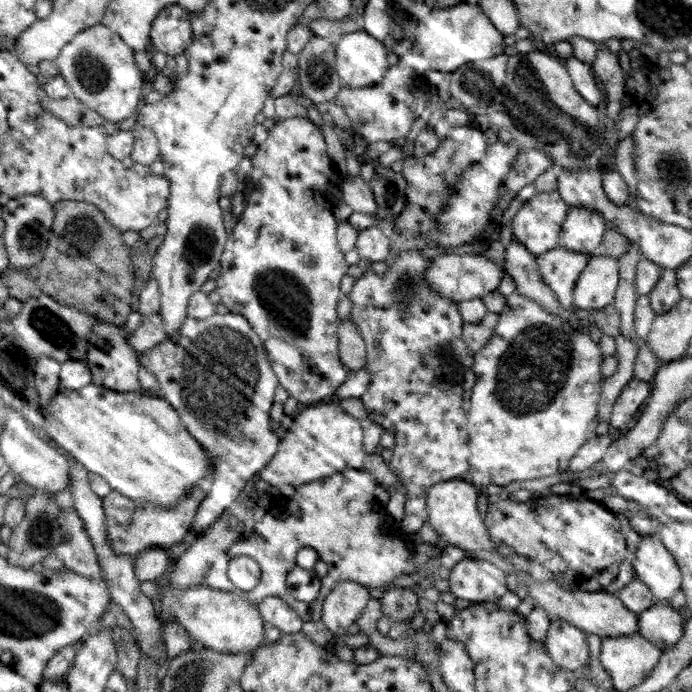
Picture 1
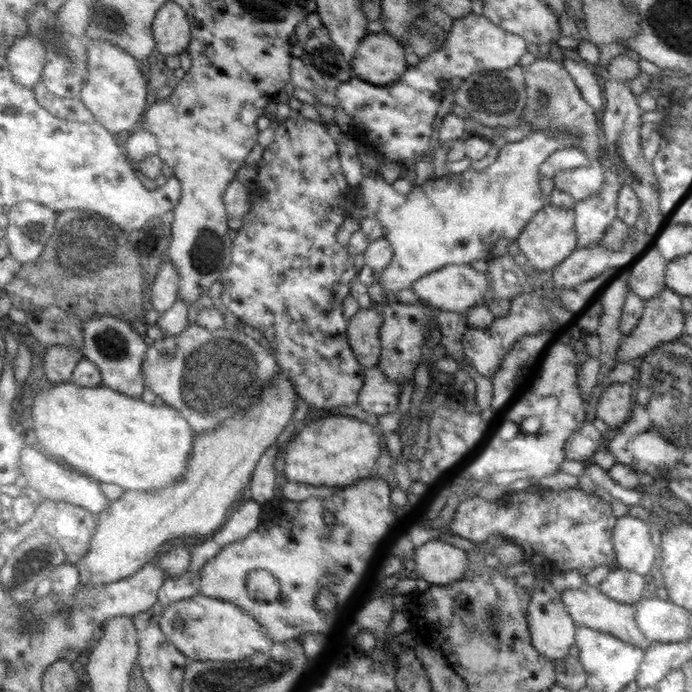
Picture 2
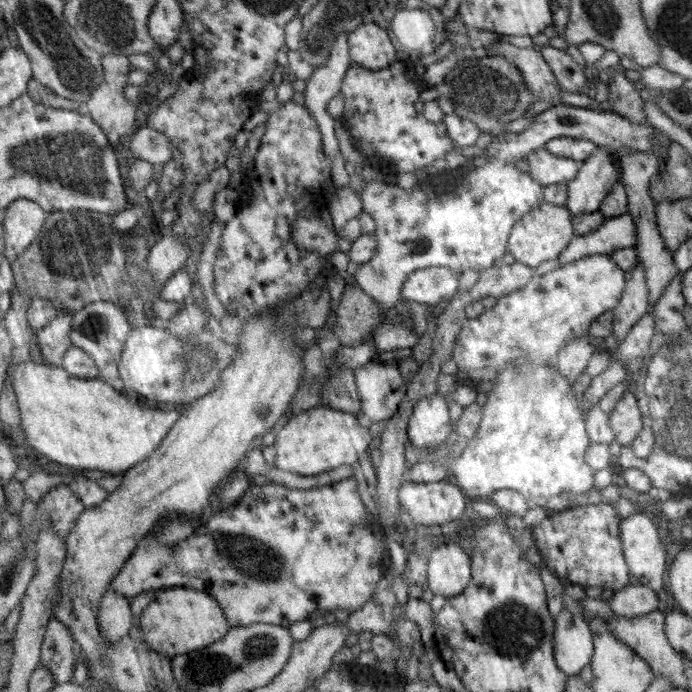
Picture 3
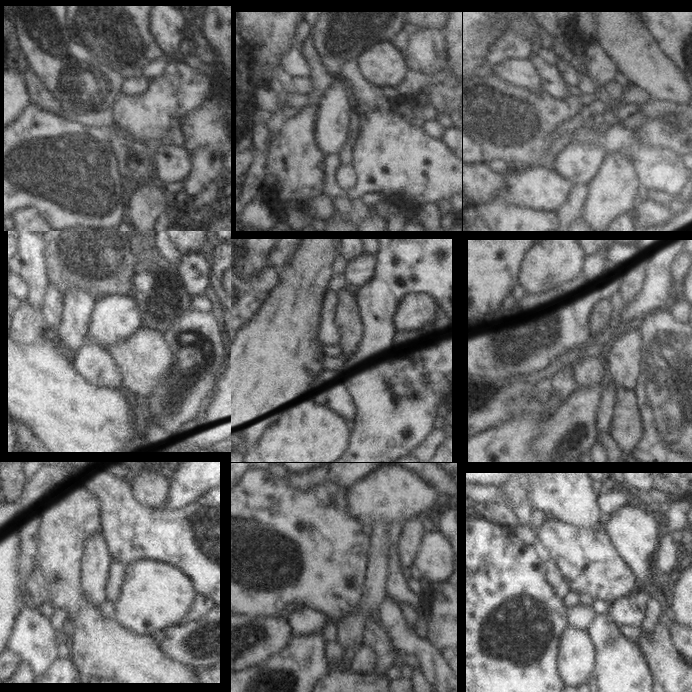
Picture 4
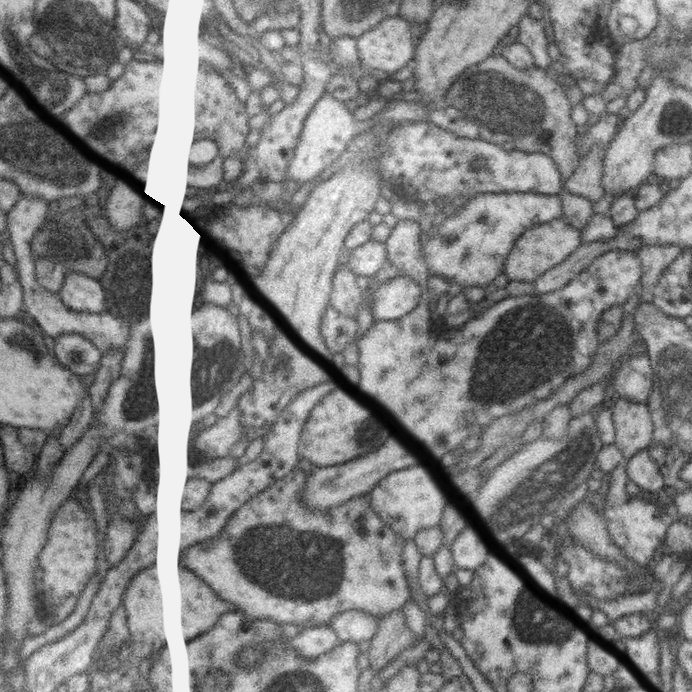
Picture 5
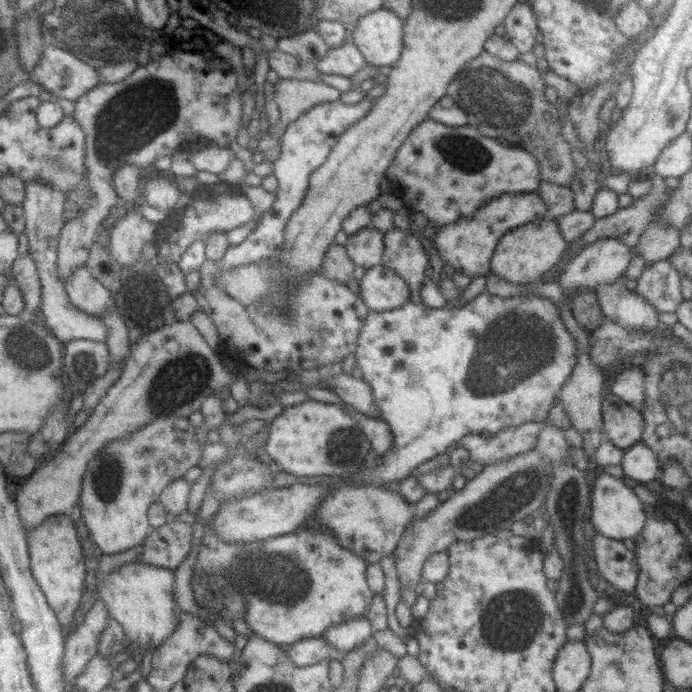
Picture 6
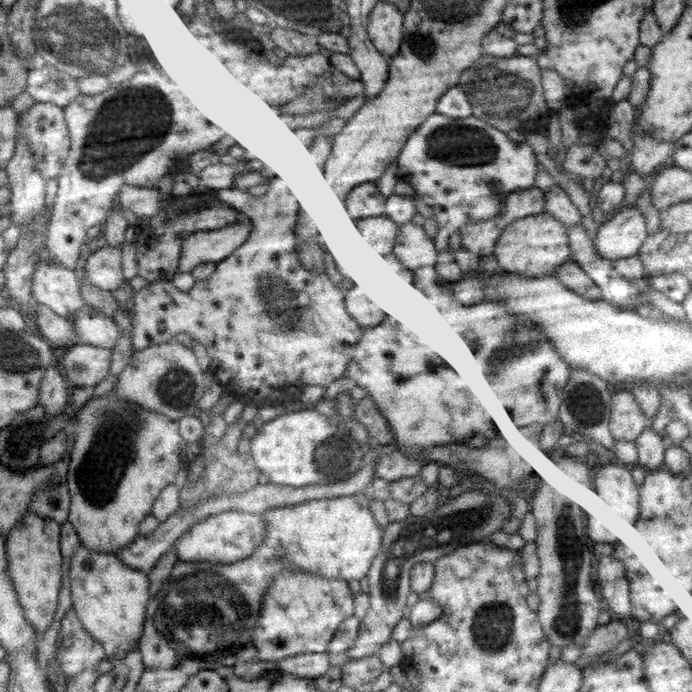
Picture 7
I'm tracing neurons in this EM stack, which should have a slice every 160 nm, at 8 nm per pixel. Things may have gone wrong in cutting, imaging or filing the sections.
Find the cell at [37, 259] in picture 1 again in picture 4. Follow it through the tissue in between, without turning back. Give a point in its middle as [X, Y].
[31, 226]

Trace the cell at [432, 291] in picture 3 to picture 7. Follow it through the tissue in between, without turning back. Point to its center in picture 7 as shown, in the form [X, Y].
[368, 306]

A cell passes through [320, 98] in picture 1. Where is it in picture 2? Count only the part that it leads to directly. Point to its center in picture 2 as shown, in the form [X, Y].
[327, 66]

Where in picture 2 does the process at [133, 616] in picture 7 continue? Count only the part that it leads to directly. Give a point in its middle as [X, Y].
[207, 629]

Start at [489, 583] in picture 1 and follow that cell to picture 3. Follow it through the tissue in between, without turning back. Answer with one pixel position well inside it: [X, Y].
[448, 571]

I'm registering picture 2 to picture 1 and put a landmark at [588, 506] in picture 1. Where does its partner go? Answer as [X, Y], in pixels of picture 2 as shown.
[572, 495]

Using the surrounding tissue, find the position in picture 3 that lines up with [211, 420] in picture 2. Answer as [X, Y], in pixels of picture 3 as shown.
[200, 413]

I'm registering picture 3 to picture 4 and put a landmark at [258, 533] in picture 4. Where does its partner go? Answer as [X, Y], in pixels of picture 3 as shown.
[269, 545]

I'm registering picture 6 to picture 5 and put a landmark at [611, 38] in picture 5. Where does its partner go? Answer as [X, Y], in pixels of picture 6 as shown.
[601, 32]

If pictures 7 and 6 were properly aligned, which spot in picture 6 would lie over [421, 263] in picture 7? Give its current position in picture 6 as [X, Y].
[408, 276]

